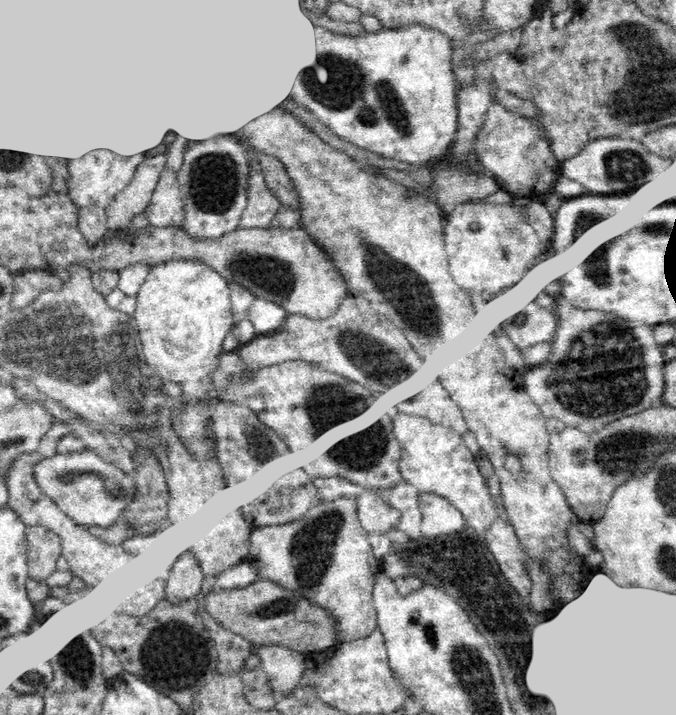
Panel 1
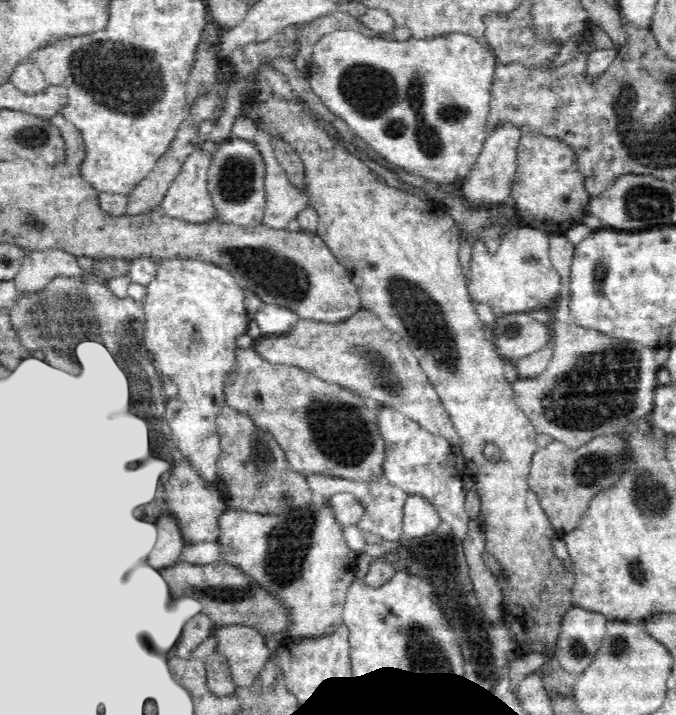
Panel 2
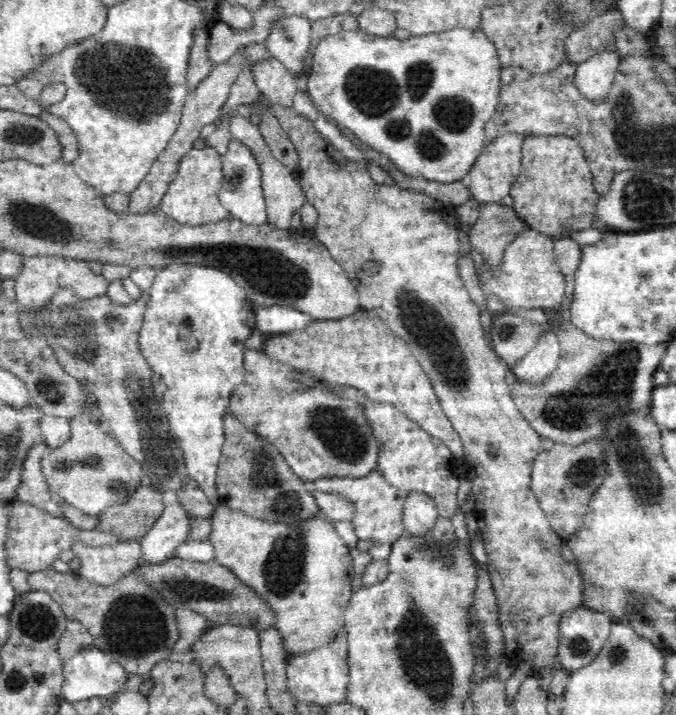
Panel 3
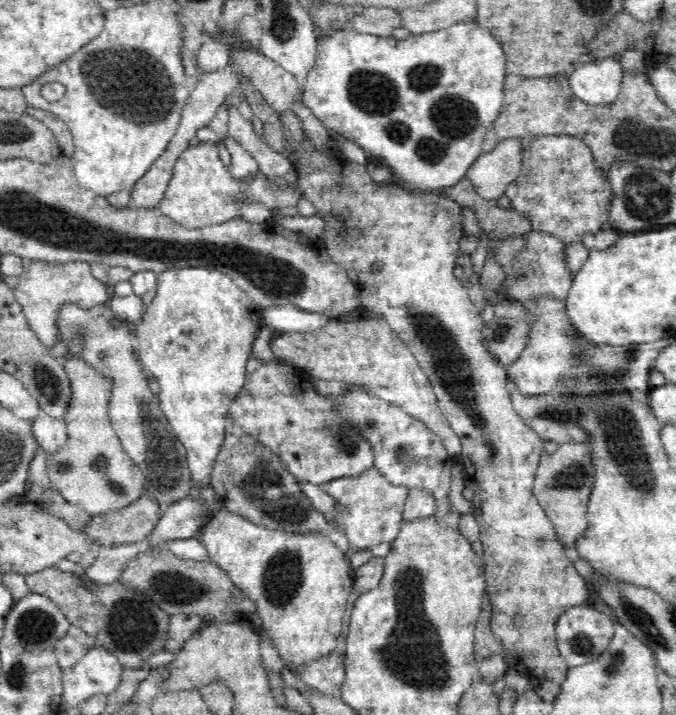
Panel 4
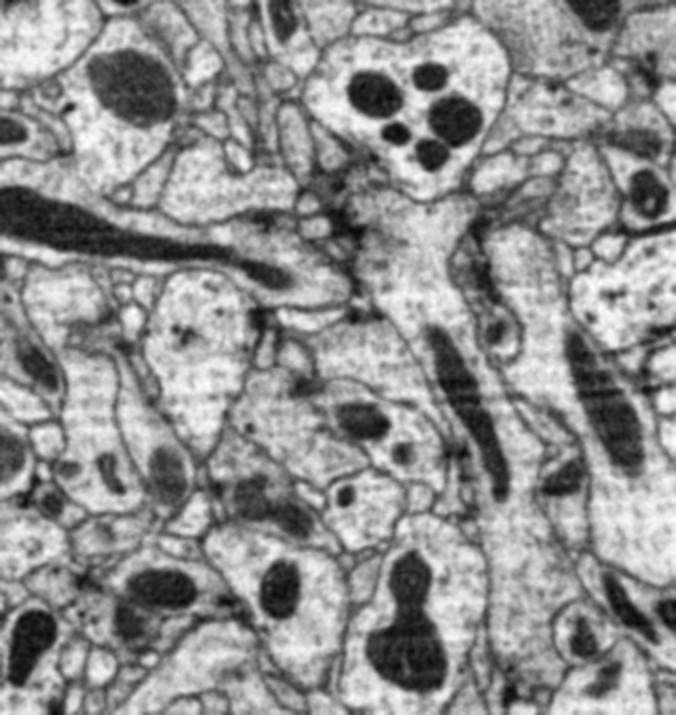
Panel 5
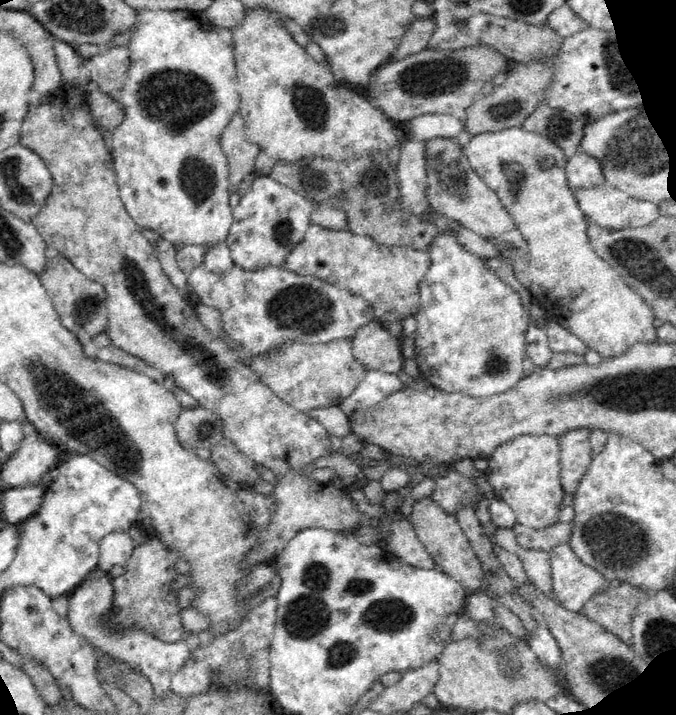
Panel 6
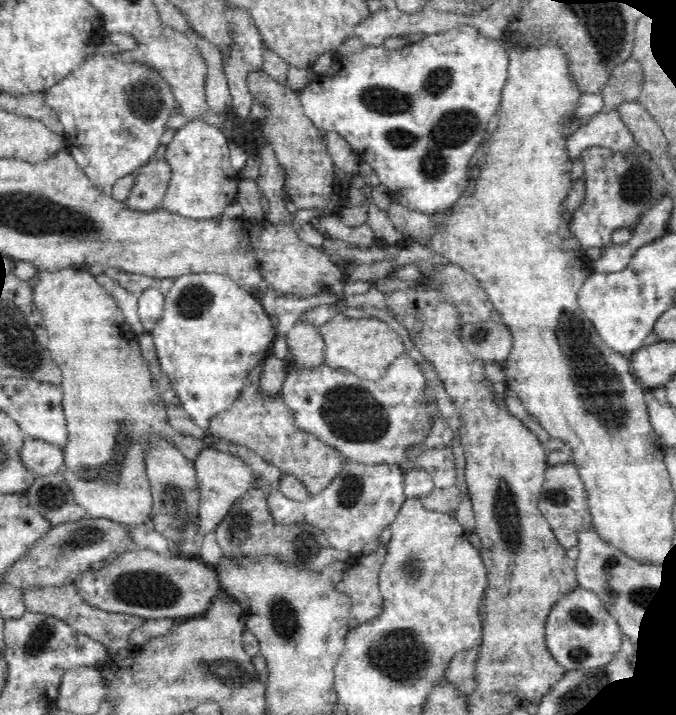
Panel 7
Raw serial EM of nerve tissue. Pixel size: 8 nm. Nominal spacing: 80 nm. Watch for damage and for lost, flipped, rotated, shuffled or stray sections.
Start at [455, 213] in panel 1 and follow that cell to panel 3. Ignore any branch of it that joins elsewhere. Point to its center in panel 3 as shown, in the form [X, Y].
[529, 278]

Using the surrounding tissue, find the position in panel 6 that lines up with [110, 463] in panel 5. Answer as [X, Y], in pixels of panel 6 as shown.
[517, 181]

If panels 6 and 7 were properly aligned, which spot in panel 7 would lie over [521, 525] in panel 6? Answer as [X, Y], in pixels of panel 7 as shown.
[222, 138]

